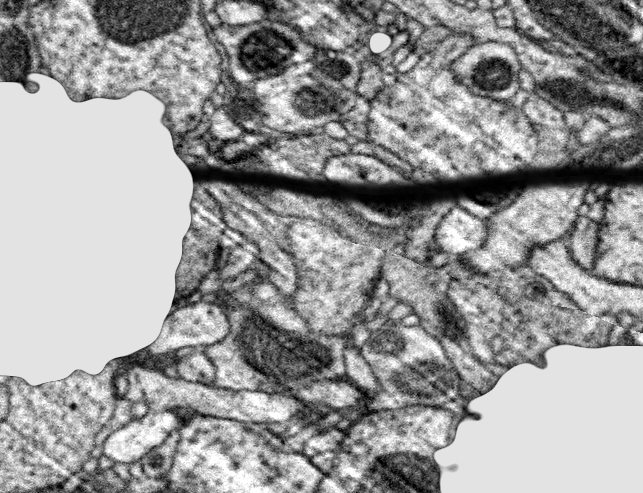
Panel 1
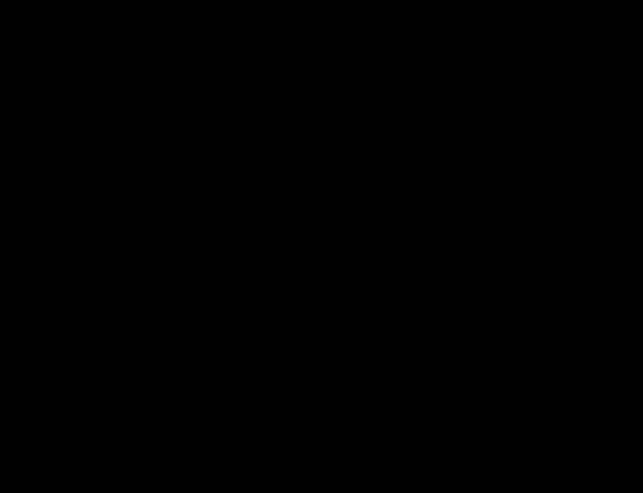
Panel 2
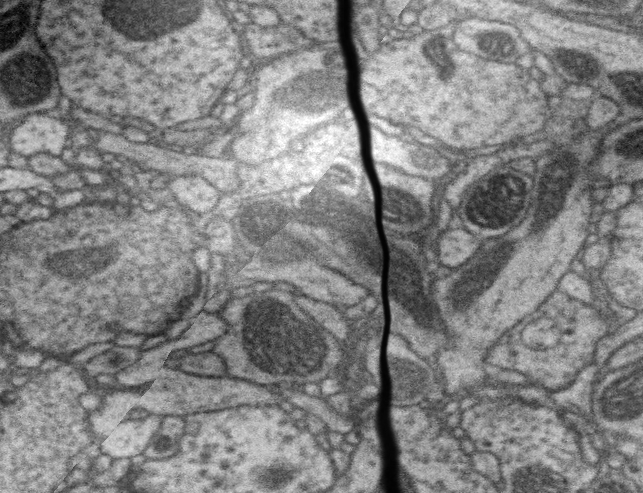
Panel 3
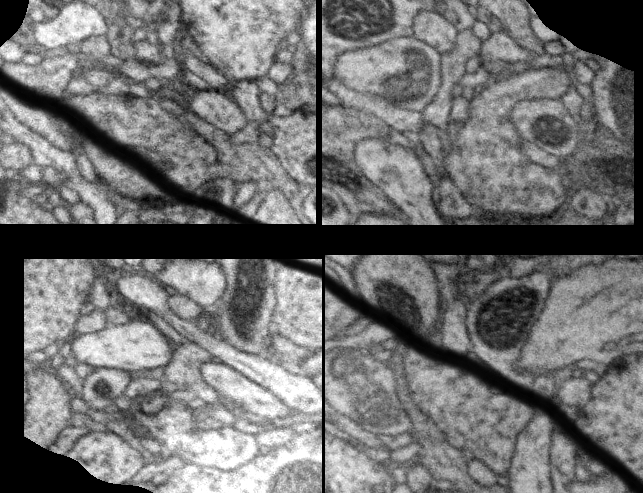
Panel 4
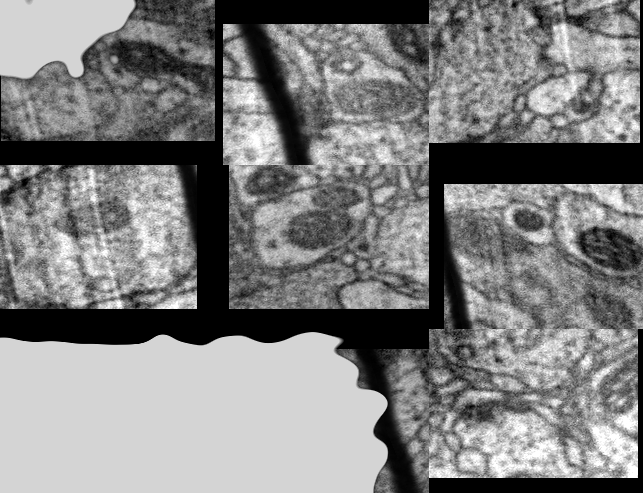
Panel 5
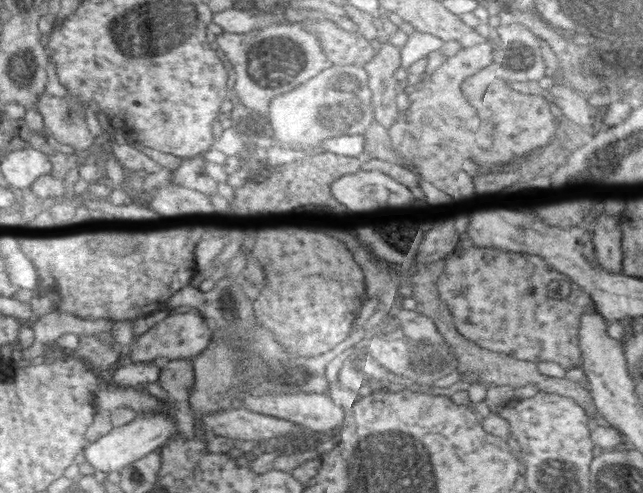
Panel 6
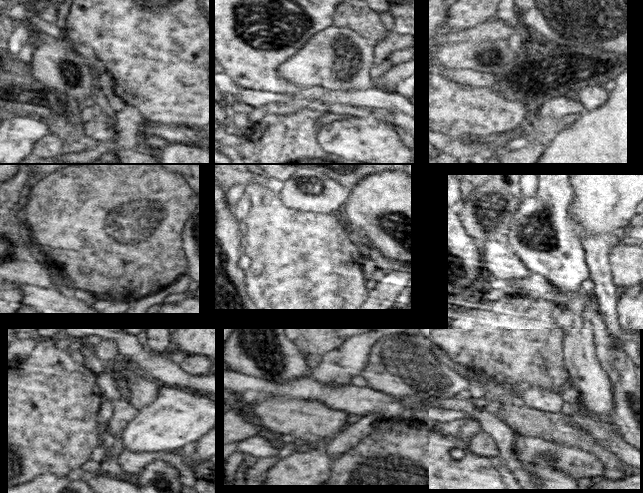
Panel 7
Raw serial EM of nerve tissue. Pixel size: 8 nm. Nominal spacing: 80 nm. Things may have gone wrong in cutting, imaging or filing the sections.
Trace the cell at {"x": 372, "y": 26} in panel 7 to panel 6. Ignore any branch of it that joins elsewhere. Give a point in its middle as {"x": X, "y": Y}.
{"x": 341, "y": 49}

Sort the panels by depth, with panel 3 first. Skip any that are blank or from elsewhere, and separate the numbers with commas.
3, 5, 1, 6, 4, 7

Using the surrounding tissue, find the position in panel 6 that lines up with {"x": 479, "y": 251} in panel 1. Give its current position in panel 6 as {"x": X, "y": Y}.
{"x": 500, "y": 245}

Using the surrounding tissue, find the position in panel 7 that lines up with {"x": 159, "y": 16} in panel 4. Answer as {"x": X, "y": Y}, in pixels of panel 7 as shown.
{"x": 93, "y": 98}

